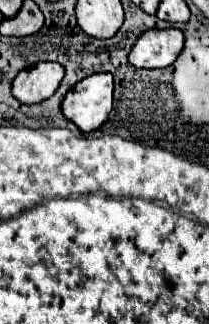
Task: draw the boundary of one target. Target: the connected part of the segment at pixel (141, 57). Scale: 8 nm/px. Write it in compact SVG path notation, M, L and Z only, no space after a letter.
M179 28L147 30L131 48L129 62L135 68L165 68L175 62L183 50L183 32Z

